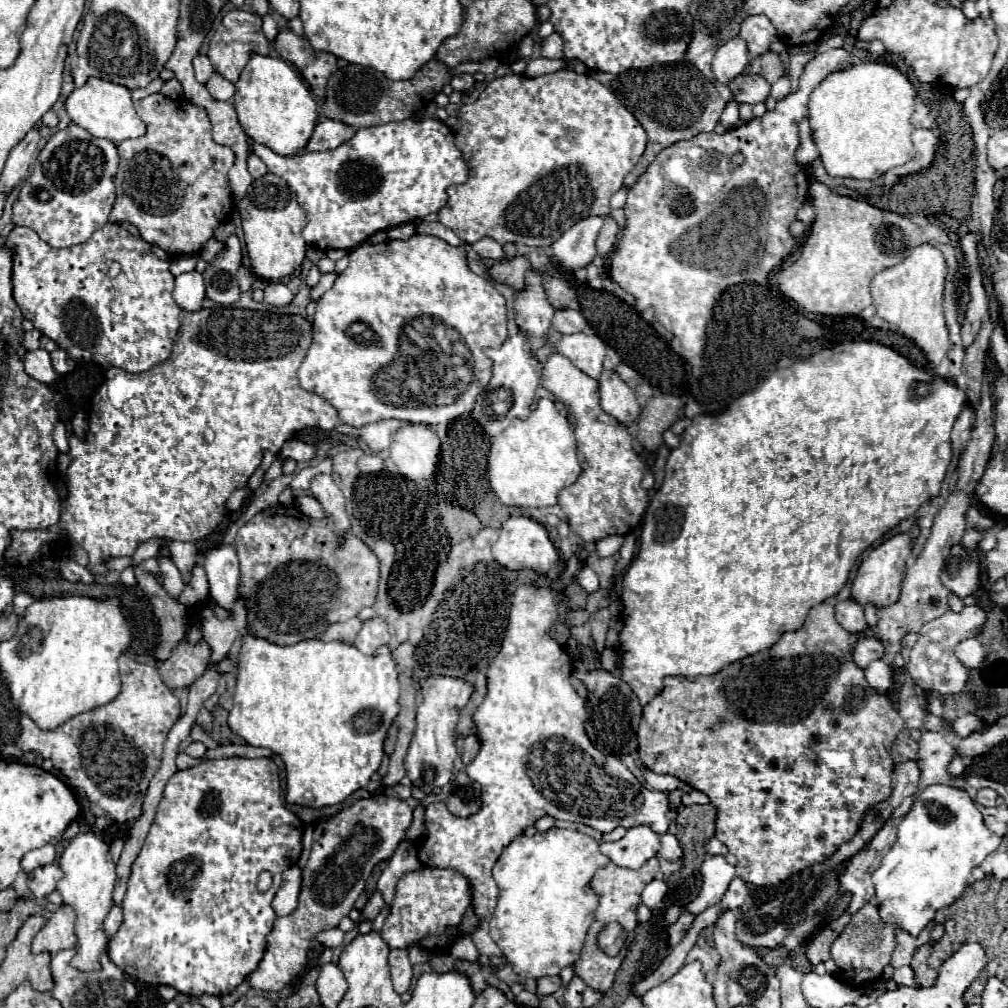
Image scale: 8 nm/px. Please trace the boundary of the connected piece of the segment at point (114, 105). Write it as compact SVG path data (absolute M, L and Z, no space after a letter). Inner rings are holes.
M89 77L89 81L83 87L75 89L67 97L65 107L67 107L71 121L77 123L79 127L83 127L85 131L89 131L93 137L103 137L113 143L121 143L123 139L135 139L145 133L145 123L135 113L135 107L131 101L131 91L123 85L103 81L99 77Z

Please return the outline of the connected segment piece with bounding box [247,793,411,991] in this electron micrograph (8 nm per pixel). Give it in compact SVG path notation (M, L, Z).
M375 793L373 797L359 799L351 807L347 807L347 809L339 811L337 815L333 815L325 821L319 821L315 825L311 857L307 861L307 867L303 869L303 889L301 889L301 895L299 895L299 905L293 913L289 913L285 917L277 917L271 933L267 935L265 957L259 963L259 967L247 979L253 989L257 989L257 991L281 991L285 985L289 985L301 973L301 969L305 967L305 961L307 961L307 951L309 951L311 939L319 931L337 927L339 921L345 915L349 915L357 897L365 889L365 881L367 881L371 869L379 861L387 861L393 855L397 845L405 839L405 831L409 829L409 825L411 825L411 807L403 799L395 799L395 797L389 797L385 793Z

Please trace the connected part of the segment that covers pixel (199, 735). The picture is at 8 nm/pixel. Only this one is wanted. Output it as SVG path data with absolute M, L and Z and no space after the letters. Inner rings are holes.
M195 725L195 727L191 729L191 739L193 739L193 741L201 741L207 749L215 749L215 747L217 747L217 743L215 743L199 725Z

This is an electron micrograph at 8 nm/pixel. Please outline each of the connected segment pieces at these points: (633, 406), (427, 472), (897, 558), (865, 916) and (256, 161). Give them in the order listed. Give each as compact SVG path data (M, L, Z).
M605 369L599 377L599 391L601 391L601 407L619 419L623 425L635 421L641 413L641 407L635 399L633 389L619 377L615 369Z
M407 425L395 433L389 457L407 479L431 481L439 463L439 437L425 425Z
M899 533L891 539L887 539L885 543L881 543L879 547L875 547L859 565L857 577L853 581L851 597L857 599L861 605L867 605L867 603L873 603L875 607L893 605L901 593L901 583L903 583L903 575L905 575L905 567L907 567L909 557L911 557L909 533Z
M873 903L861 907L843 929L843 933L831 945L831 957L839 965L839 977L849 985L861 985L865 981L877 979L883 975L885 965L891 961L891 953L895 949L895 927L885 925L879 917L879 911Z
M251 153L249 155L249 161L247 161L247 169L249 169L249 173L257 179L257 177L263 177L265 173L267 173L267 169L265 169L265 163L255 155L255 153Z

